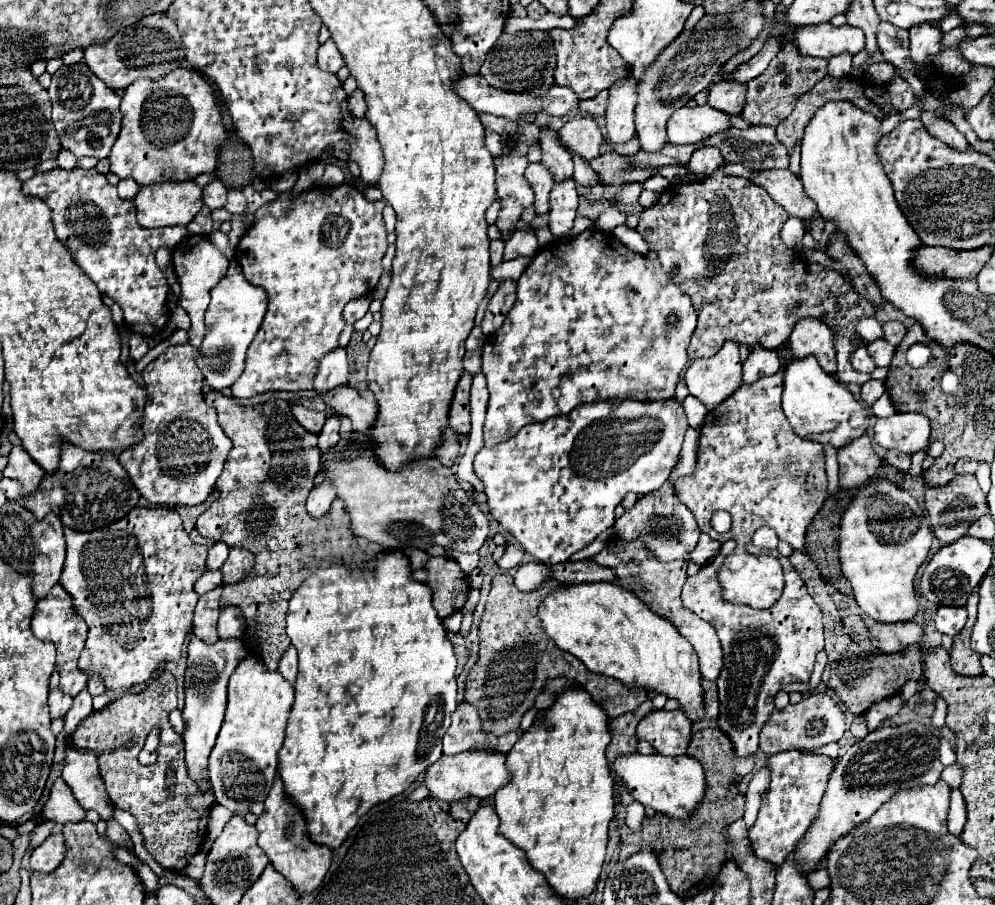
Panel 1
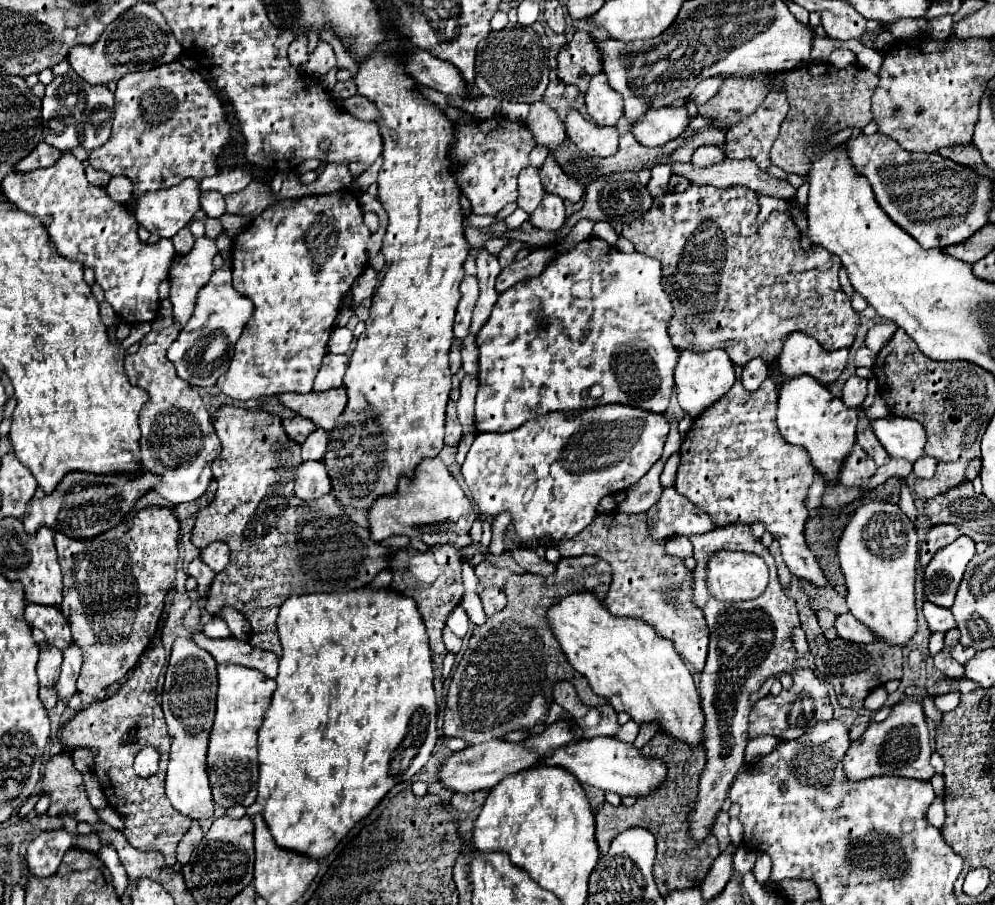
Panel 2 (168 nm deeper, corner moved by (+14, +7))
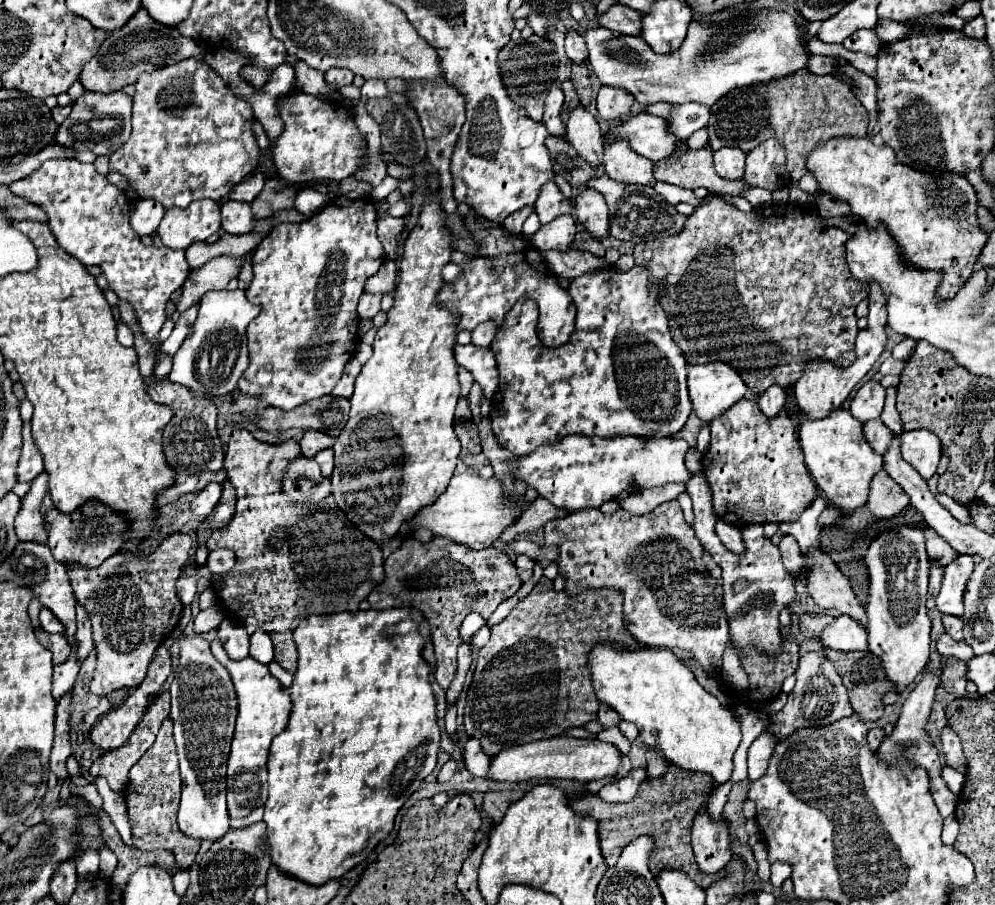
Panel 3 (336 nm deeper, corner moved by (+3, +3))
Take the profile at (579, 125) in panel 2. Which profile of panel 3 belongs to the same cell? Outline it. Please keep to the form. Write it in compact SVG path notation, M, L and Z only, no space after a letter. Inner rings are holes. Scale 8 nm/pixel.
M615 141L611 145L605 145L605 169L607 175L619 183L629 185L655 185L653 179L653 163L629 147L625 141Z

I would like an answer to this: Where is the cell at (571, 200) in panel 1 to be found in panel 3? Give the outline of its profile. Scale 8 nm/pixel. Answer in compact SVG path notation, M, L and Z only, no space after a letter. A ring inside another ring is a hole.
M565 215L565 217L553 219L549 225L543 225L531 237L531 241L539 251L549 251L549 249L569 251L573 239L575 239L575 233L577 233L577 229L575 229L573 217Z

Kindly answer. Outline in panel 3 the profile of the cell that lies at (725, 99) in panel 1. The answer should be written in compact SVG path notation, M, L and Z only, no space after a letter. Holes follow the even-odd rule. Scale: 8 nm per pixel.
M807 69L791 73L789 77L781 77L781 81L769 81L769 85L753 85L753 89L733 89L733 93L727 93L711 107L709 117L709 147L713 151L721 147L739 147L745 153L753 151L761 141L767 141L769 137L777 137L777 141L783 143L785 155L787 155L787 169L793 181L799 181L803 175L807 175L805 169L805 157L813 149L813 145L819 145L821 141L829 141L833 137L867 137L867 111L859 103L859 99L853 95L847 83L843 83L837 75L813 75Z

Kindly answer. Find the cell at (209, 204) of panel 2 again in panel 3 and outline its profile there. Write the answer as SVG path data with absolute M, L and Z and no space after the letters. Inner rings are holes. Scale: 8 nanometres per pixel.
M227 201L221 207L223 217L223 231L231 235L245 235L251 233L255 227L255 217L249 203L243 201Z

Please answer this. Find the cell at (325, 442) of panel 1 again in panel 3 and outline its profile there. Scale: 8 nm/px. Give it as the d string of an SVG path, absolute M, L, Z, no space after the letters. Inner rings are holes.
M323 449L323 451L319 451L319 453L315 455L315 461L319 463L323 477L331 477L331 473L333 473L333 449Z

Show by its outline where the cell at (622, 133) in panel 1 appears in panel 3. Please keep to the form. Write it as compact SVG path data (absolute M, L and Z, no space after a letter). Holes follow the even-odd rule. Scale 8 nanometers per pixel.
M601 87L597 95L597 111L603 119L611 121L621 115L627 115L631 111L631 105L635 103L633 95L623 89L613 87Z

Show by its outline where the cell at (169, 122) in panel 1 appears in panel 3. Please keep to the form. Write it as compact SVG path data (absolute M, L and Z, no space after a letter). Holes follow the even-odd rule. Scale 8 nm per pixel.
M189 59L189 61L181 61L177 65L167 65L165 69L157 69L153 73L145 73L145 75L141 75L137 79L137 93L133 97L133 131L131 131L129 141L125 145L121 145L109 157L109 169L125 175L125 179L131 183L131 187L135 187L135 191L139 193L139 197L143 197L143 199L155 199L165 209L169 209L169 207L187 207L195 199L213 199L213 201L219 201L225 195L229 195L229 191L237 183L241 183L247 175L251 175L251 171L255 171L255 167L259 163L259 145L257 145L257 139L255 139L255 133L253 133L253 121L255 121L255 115L253 115L251 103L247 103L245 99L237 97L231 91L231 87L205 61L201 61L201 59Z

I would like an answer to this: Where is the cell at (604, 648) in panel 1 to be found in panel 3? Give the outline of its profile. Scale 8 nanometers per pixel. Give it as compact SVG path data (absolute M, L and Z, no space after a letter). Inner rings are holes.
M605 643L605 645L597 645L591 651L589 667L591 667L597 699L613 707L625 721L637 725L645 747L659 751L667 763L673 763L681 769L709 773L717 785L723 785L731 779L733 753L741 743L741 727L737 719L731 715L731 711L723 707L717 697L707 693L697 683L693 673L669 649L647 647L637 651L625 651L619 649L617 645Z

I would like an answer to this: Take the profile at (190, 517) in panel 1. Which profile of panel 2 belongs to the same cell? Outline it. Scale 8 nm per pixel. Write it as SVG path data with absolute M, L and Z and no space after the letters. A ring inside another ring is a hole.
M202 495L198 501L192 501L192 503L174 507L174 513L176 513L178 521L180 521L180 531L182 533L190 533L190 529L194 525L194 517L196 517L196 513L198 513L198 509L202 505L206 505L206 495Z

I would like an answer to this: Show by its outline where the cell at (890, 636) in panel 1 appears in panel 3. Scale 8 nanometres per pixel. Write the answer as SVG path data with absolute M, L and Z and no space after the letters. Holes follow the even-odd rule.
M839 615L831 625L827 625L819 641L825 649L835 649L835 651L865 651L867 649L865 629L849 615Z

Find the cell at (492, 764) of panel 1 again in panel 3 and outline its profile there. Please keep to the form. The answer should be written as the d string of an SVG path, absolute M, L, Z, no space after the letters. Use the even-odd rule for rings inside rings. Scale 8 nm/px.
M551 737L533 741L527 745L511 747L491 759L489 773L493 781L527 781L527 779L573 779L589 783L605 775L615 775L621 763L621 753L615 745L599 739L575 739L575 737Z

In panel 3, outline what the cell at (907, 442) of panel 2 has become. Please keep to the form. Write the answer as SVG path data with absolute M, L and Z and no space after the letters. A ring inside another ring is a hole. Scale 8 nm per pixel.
M915 429L915 431L907 431L901 433L901 453L903 459L913 465L913 469L925 479L929 481L939 465L941 459L941 443L937 439L937 435L929 433L927 429Z

